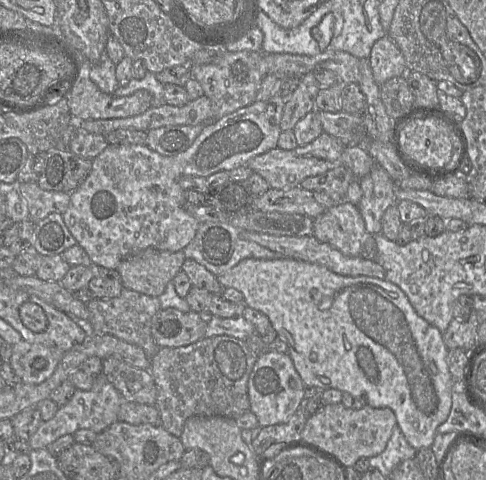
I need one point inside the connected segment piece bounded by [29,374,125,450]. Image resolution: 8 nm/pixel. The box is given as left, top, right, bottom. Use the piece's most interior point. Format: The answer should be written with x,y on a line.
96,409

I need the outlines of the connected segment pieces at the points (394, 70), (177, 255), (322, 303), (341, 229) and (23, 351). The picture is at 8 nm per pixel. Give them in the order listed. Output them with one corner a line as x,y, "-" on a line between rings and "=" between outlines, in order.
388,35
374,43
369,64
374,80
379,86
393,77
405,76
407,73
404,56
=
148,248
124,259
117,271
124,289
158,297
181,270
185,259
183,250
171,252
=
288,257
273,260
246,258
225,274
218,276
217,279
223,288
234,287
240,291
247,306
262,312
269,318
277,336
287,344
287,353
290,355
294,367
306,387
315,386
323,390
337,389
341,392
347,392
355,398
364,400
366,405
373,408
389,408
394,412
397,424
412,447
420,450
432,446
438,426
444,423
449,416
455,385
460,384
455,384
452,380
448,367
449,350
443,341
443,334
438,328
432,326
417,314
406,294
397,285
385,279
380,280
366,276
342,276
322,265
=
346,201
313,219
313,234
348,257
376,260
375,237
365,227
357,206
=
25,340
13,345
10,365
20,381
40,384
49,379
65,353

